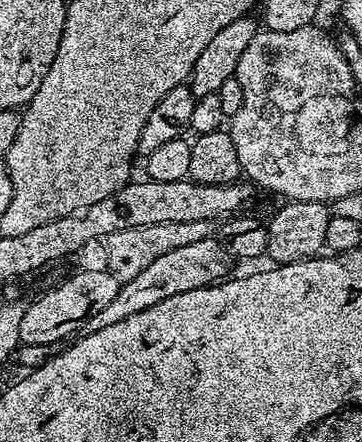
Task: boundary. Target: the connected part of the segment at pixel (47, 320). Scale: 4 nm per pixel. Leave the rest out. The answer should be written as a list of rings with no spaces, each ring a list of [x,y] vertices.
[[[105,268],[82,270],[64,279],[59,286],[44,291],[35,302],[27,301],[20,316],[21,345],[53,347],[54,342],[65,343],[81,331],[82,325],[93,314],[100,312],[100,308],[105,308],[114,299],[119,285],[119,278]]]

